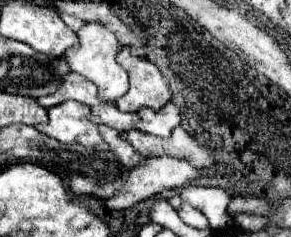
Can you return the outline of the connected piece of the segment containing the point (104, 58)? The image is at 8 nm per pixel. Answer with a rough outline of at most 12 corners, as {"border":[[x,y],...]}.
{"border":[[85,23],[65,53],[71,71],[105,101],[125,95],[121,43],[103,23]]}

